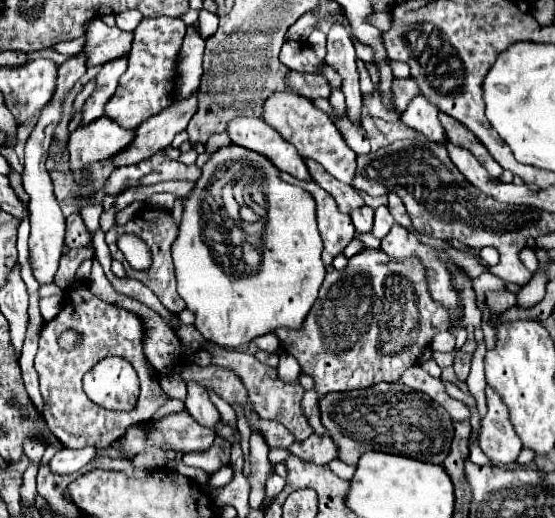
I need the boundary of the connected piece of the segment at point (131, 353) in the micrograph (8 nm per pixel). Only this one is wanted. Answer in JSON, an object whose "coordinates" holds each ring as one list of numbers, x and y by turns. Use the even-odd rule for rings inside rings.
{"coordinates":[[83,285,81,289,67,291,65,299,67,301,65,301,63,311,53,321,45,323,45,329,41,329,39,333,39,351,35,355,35,371,39,375,39,387,41,387,41,395,45,403,43,417,53,437,67,449,97,445,97,441,101,441,101,445,109,445,109,441,115,441,121,435,125,435,127,427,149,421,153,413,167,401,167,395,163,393,159,383,153,381,149,375,149,367,145,363,145,353,143,353,143,341,141,341,143,323,135,313,97,299,87,285],[69,329,79,333,81,341,75,343,75,347,71,349,63,349,59,345,59,337,63,331,69,331],[109,355,127,359,139,375,139,385,141,385,139,403,141,405,135,405,127,413,107,411,93,405,93,401,89,401,89,397,85,395,81,387,83,375,95,363,99,363,101,359]]}

